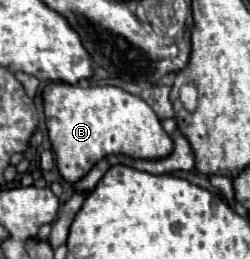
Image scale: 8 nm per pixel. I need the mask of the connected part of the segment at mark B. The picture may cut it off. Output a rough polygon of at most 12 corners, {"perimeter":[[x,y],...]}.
{"perimeter":[[51,82],[47,134],[75,184],[109,154],[159,160],[173,140],[139,96]]}

